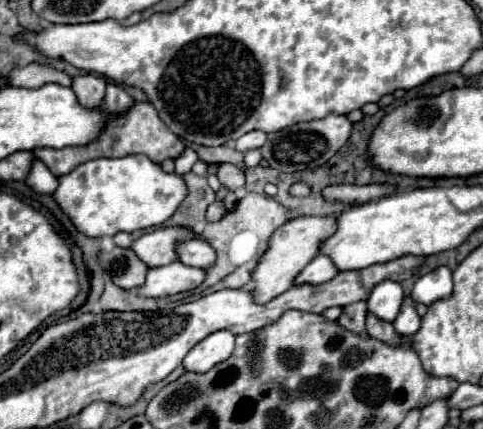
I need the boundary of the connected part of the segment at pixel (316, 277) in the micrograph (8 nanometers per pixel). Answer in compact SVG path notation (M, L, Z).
M318 254L296 278L296 284L322 284L332 280L338 274L338 270L334 270L334 262L330 262L330 258L326 258L326 254Z

